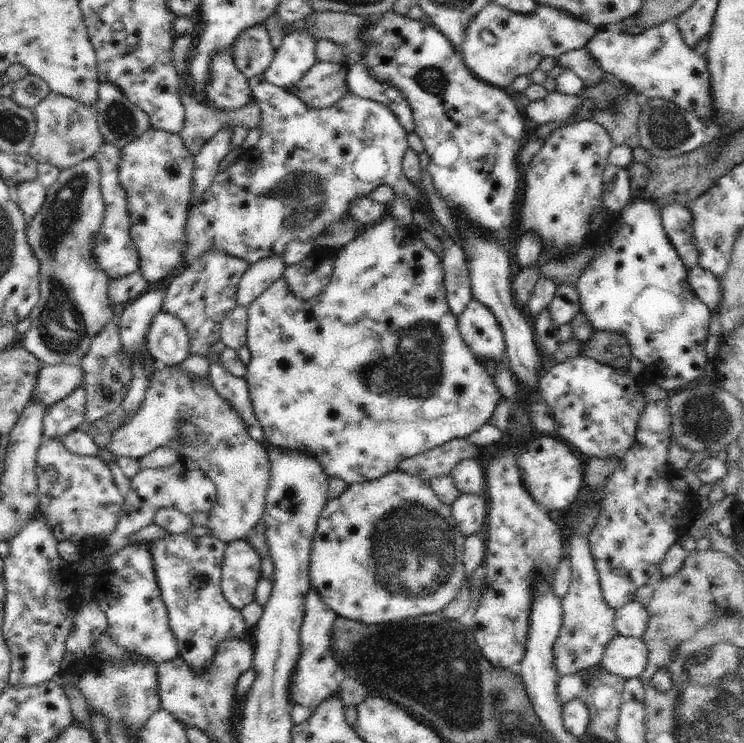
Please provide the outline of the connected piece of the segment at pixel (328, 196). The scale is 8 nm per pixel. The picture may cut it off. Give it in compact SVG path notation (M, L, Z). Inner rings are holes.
M263 75L248 81L252 98L261 108L262 134L252 150L244 150L231 167L214 175L208 190L189 205L185 222L184 266L191 265L207 251L226 251L250 265L268 257L282 257L290 242L314 242L332 223L344 221L351 204L368 197L379 186L392 188L395 199L407 199L416 208L423 193L403 173L401 164L409 149L407 132L384 104L348 93L334 106L312 110L286 89L270 84Z

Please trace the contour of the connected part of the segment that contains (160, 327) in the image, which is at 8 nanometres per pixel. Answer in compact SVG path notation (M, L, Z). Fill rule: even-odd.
M160 311L152 317L145 336L145 347L161 366L172 367L186 360L190 337L180 319Z

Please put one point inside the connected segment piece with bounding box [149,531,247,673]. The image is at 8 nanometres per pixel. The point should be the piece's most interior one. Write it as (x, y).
(188, 569)

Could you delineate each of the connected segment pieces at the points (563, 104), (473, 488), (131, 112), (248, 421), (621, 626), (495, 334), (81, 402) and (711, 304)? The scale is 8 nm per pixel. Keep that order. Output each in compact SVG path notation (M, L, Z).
M554 91L548 93L542 100L529 103L525 112L532 122L542 126L544 123L565 121L577 111L580 105L580 97Z
M463 460L452 469L450 475L454 479L454 484L458 489L459 496L463 494L476 496L485 495L485 470L480 467L479 460Z
M101 83L95 108L105 142L120 150L151 127L148 114L132 104L115 84Z
M219 362L209 366L209 381L214 390L238 413L252 440L264 442L263 426L256 418L249 397L249 385L244 377L230 374Z
M630 601L615 611L614 628L618 635L641 639L649 623L647 608Z
M472 298L457 319L464 342L486 368L505 362L506 345L500 323L485 304Z
M80 386L64 400L51 407L43 420L46 439L63 438L84 422L87 411L87 394Z
M700 265L688 266L687 279L695 295L713 312L721 299L721 284L710 271Z

